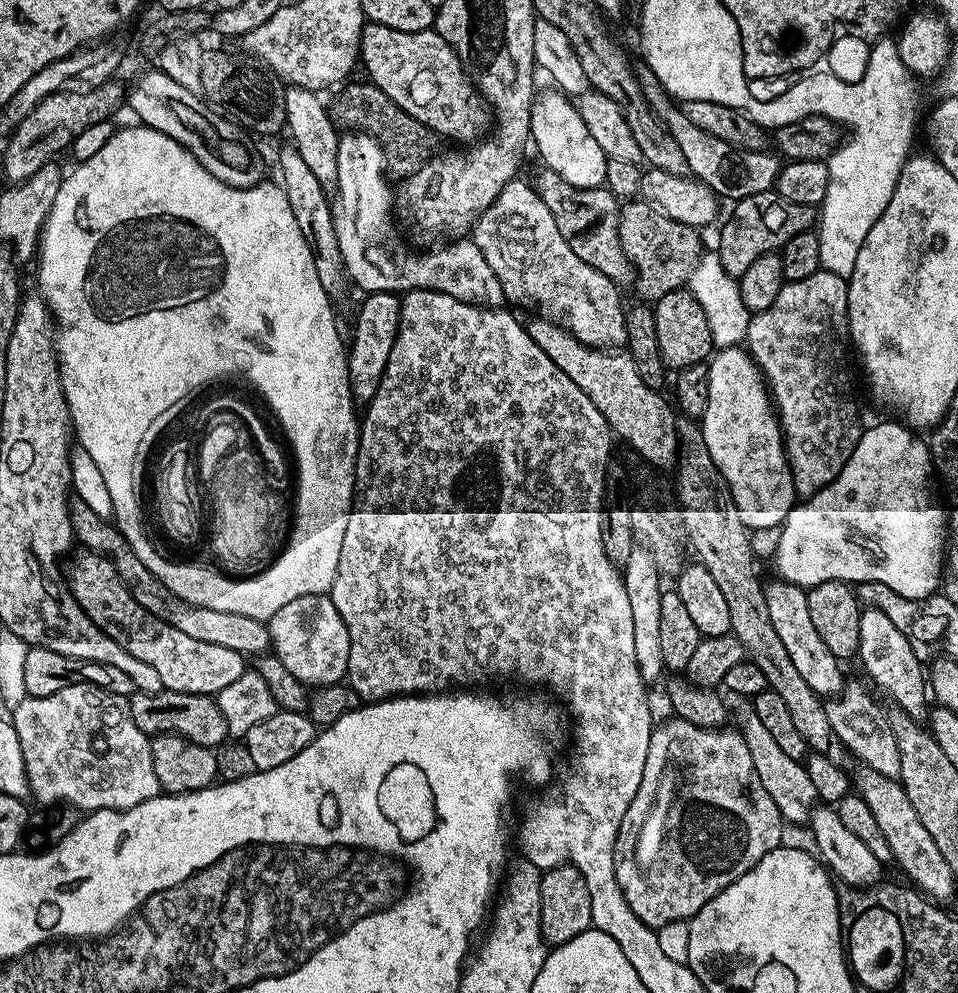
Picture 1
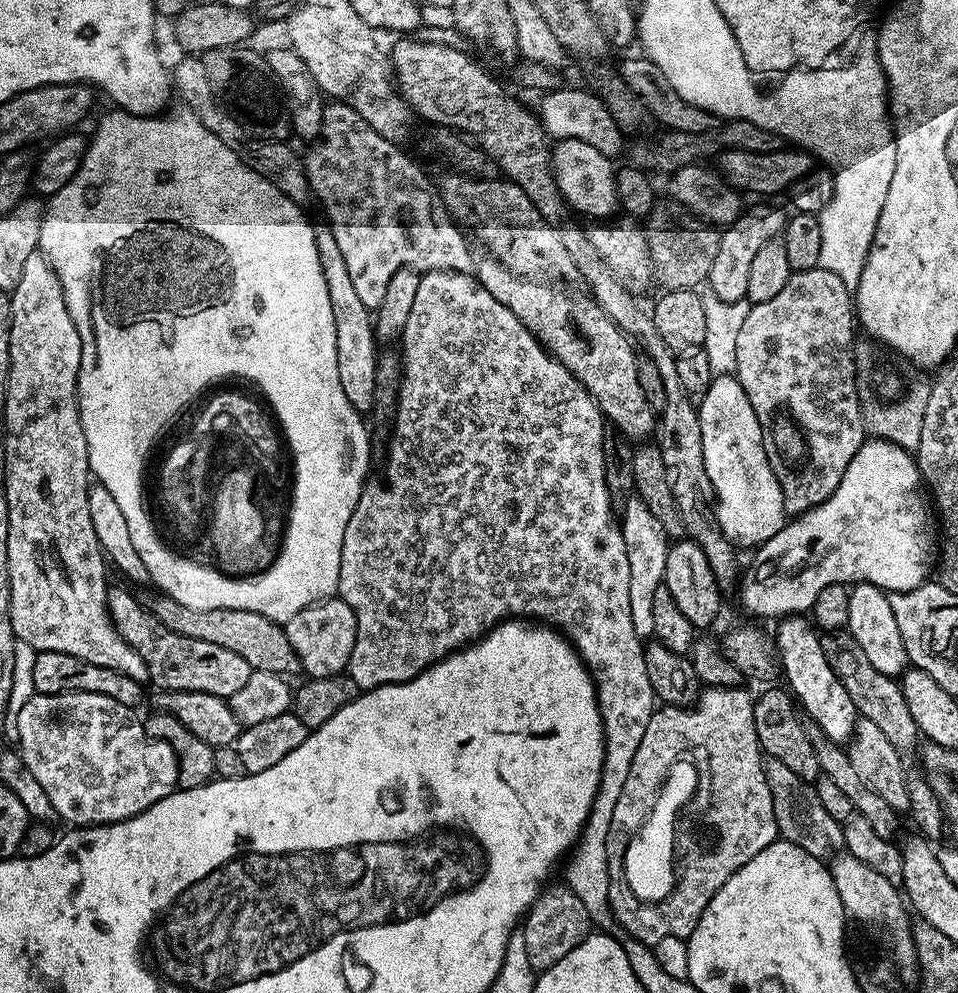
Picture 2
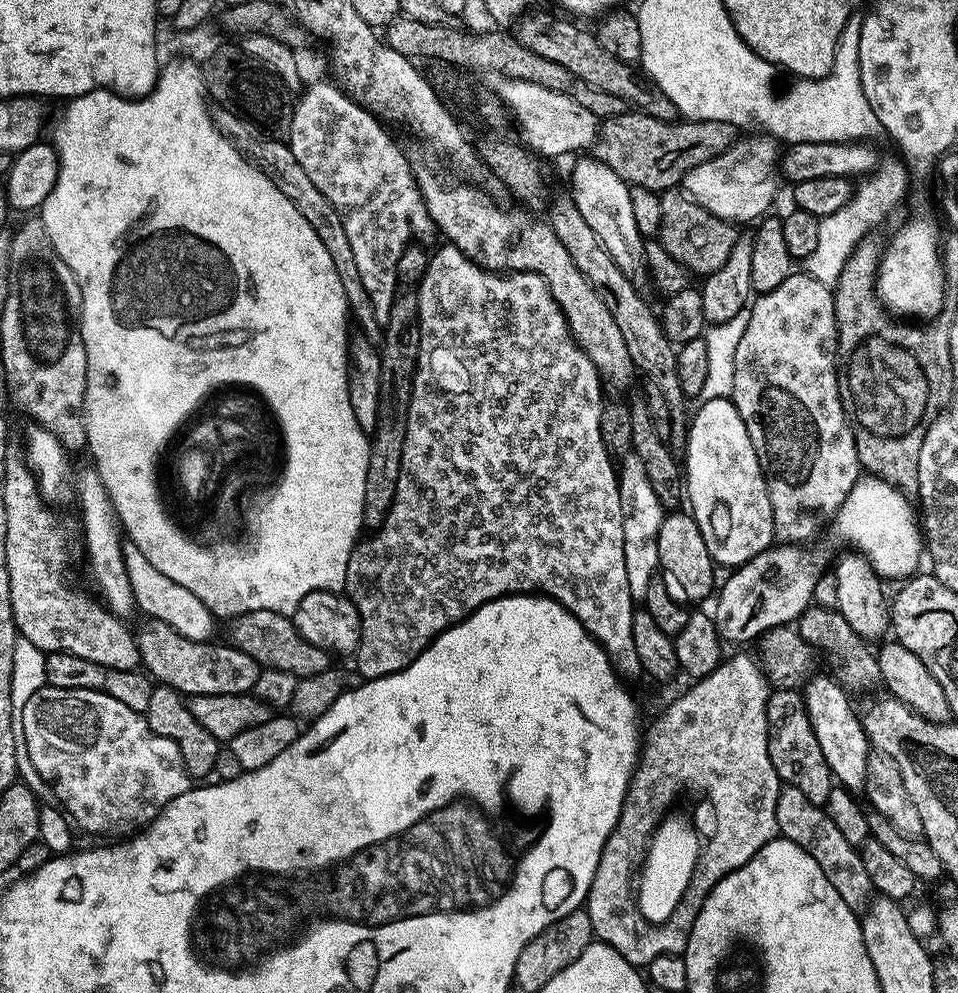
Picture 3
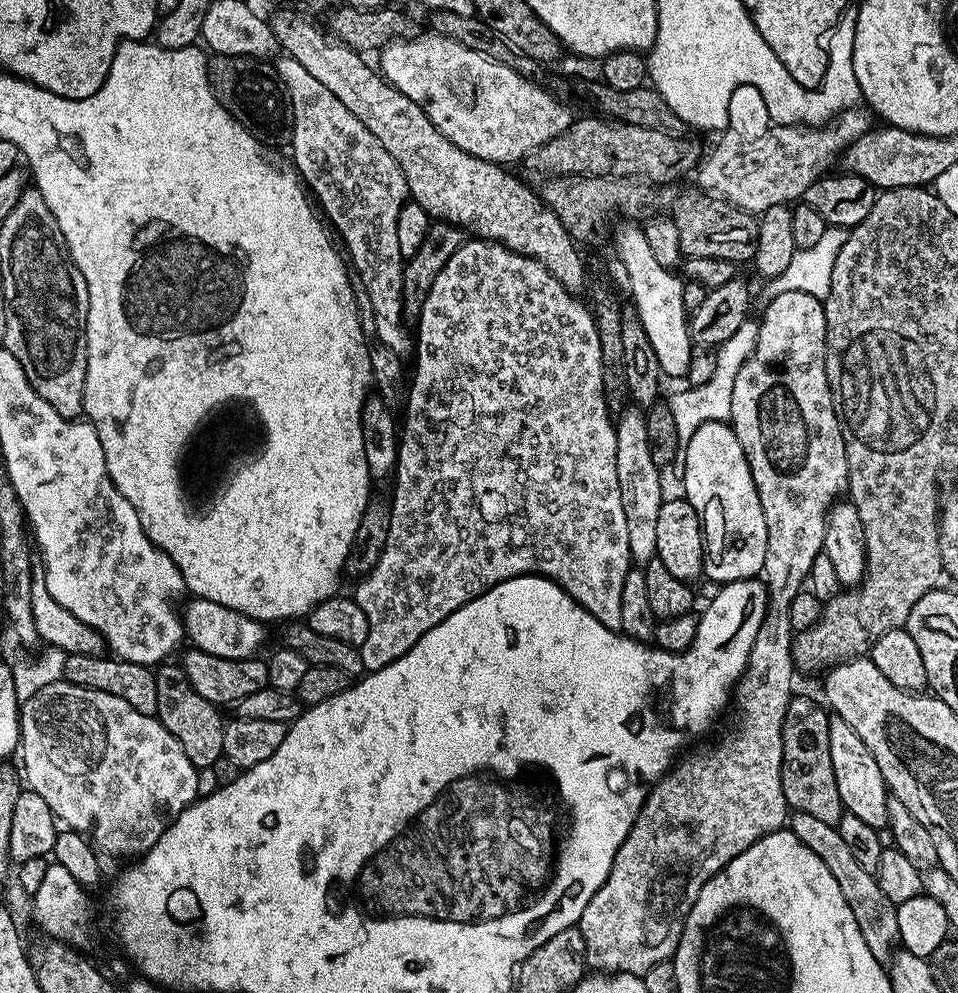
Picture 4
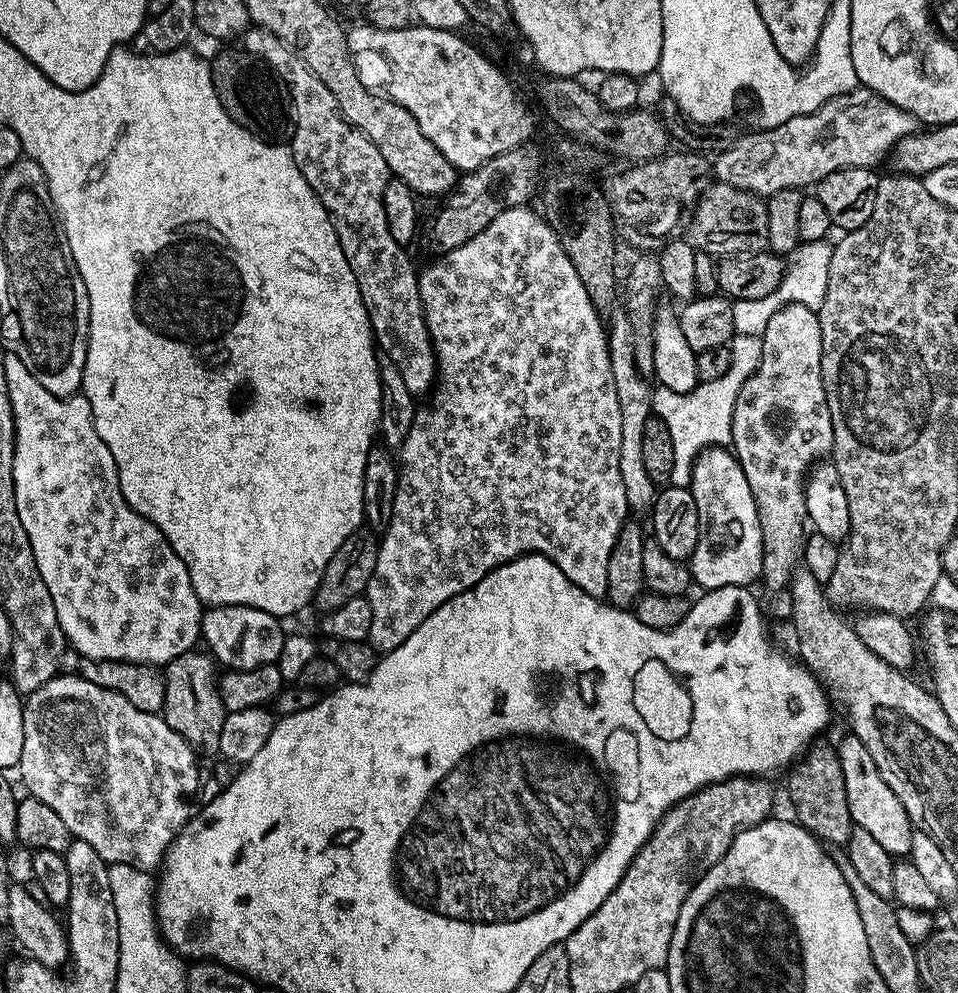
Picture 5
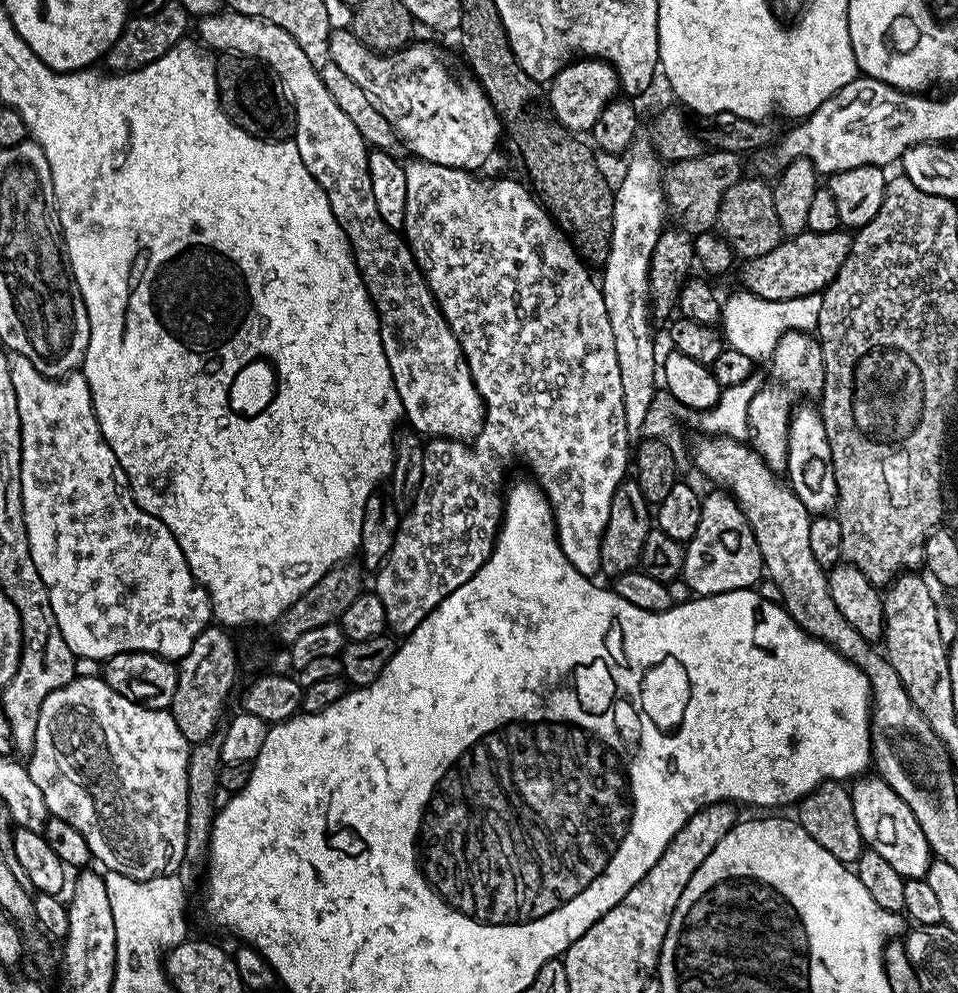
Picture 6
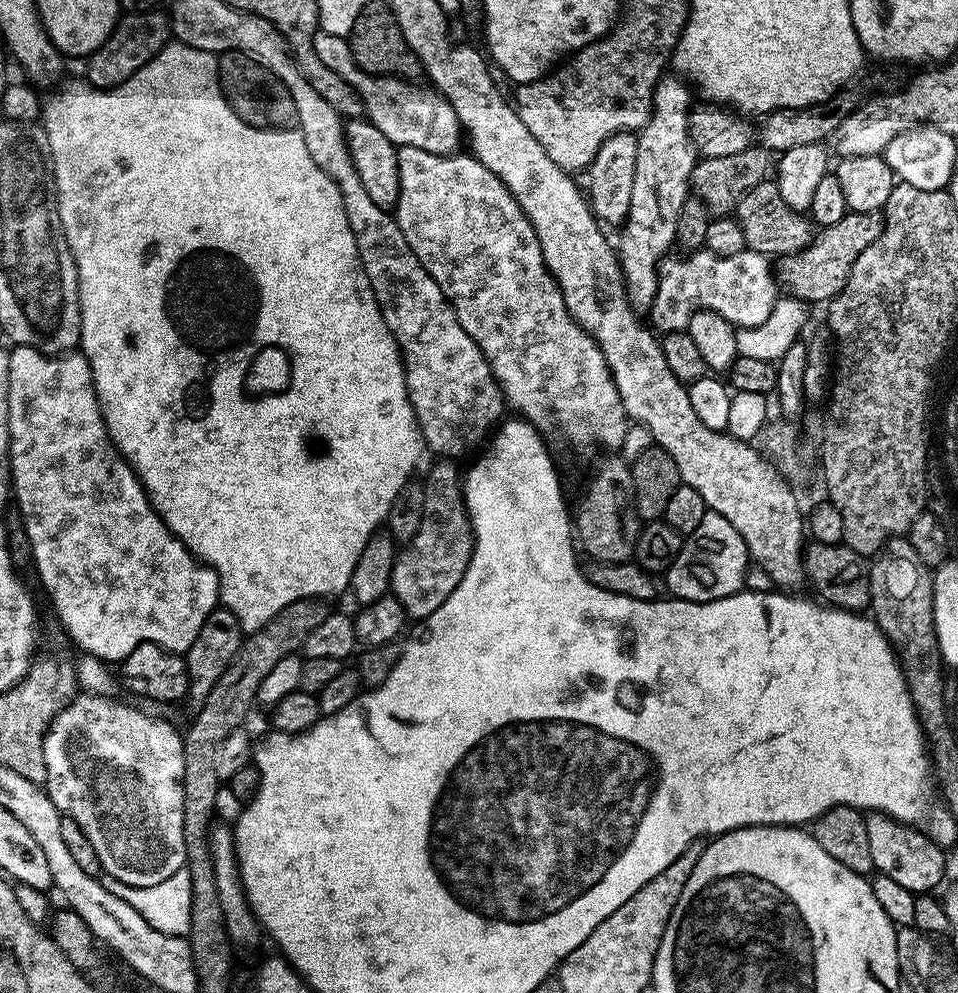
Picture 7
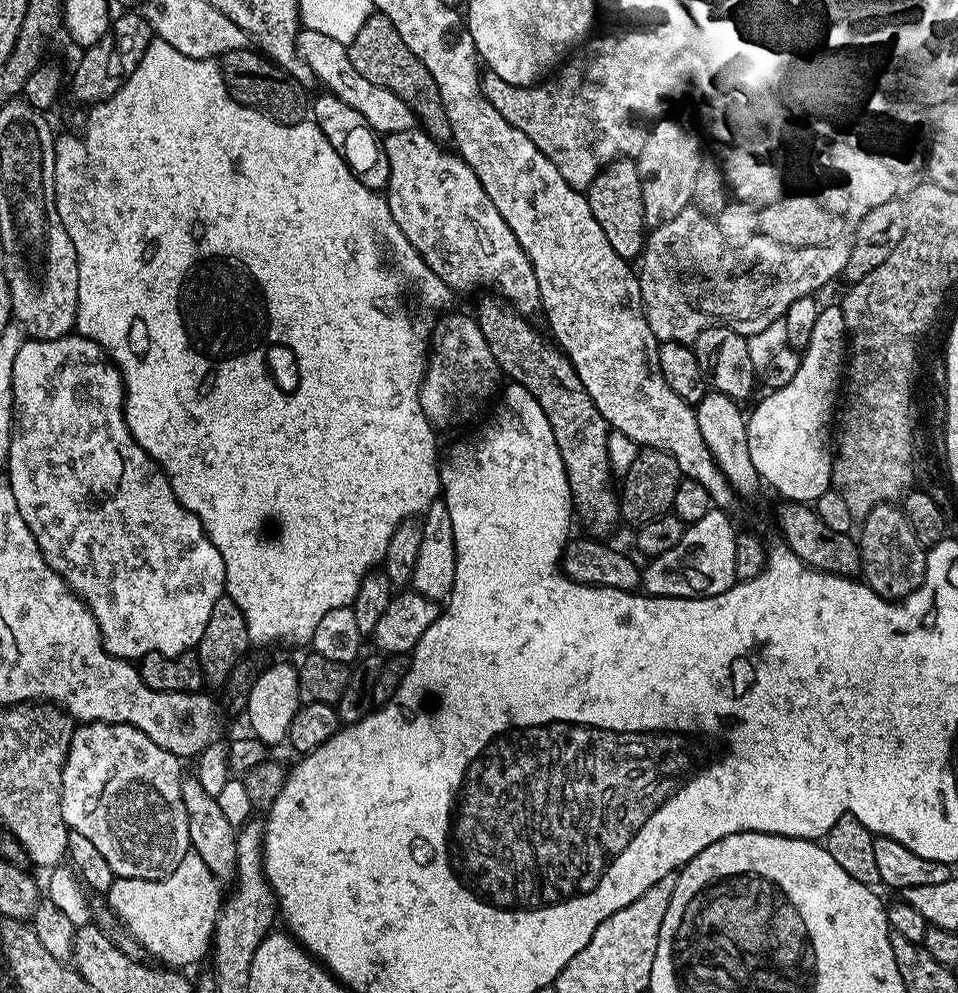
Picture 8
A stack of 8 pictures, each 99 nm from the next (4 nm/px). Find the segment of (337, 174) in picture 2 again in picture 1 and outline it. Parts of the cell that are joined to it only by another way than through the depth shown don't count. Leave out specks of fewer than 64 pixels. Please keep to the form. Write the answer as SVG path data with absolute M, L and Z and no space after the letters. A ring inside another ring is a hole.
M345 131L338 142L338 178L334 185L334 215L336 218L336 233L338 234L338 250L342 250L342 258L344 259L344 270L347 279L353 285L356 284L361 288L361 293L369 292L395 292L397 294L407 294L417 292L425 288L426 290L434 290L435 292L445 292L454 298L458 298L467 304L479 304L486 308L500 308L505 303L506 297L502 290L502 282L498 282L498 278L494 274L494 270L490 270L490 266L486 263L486 258L482 258L482 250L478 250L478 246L471 238L456 238L452 244L444 244L441 248L436 248L433 252L411 252L402 241L396 237L396 228L392 225L392 208L394 212L394 192L388 189L388 184L384 181L384 172L386 173L386 157L380 144L373 136L367 136L365 132Z

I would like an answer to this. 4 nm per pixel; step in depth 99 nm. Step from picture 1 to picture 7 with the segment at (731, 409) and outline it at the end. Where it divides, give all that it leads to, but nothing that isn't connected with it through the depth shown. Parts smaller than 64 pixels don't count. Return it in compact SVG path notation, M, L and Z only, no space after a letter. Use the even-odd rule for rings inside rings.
M705 511L702 522L698 522L698 530L683 537L678 558L674 558L668 568L666 579L672 591L669 593L677 600L693 600L699 604L733 596L745 587L744 576L749 565L748 547L742 542L742 534L738 534L722 514Z

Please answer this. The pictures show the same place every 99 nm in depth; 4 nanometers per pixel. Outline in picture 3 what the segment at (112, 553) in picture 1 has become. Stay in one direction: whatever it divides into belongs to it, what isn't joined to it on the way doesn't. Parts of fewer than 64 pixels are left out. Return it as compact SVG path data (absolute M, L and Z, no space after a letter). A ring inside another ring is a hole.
M271 608L270 610L250 610L241 616L231 617L228 628L227 643L231 647L242 650L242 654L250 654L261 669L274 668L286 670L297 678L322 674L322 670L333 667L333 657L326 650L314 646L314 642L306 642L302 634L294 626L291 615Z

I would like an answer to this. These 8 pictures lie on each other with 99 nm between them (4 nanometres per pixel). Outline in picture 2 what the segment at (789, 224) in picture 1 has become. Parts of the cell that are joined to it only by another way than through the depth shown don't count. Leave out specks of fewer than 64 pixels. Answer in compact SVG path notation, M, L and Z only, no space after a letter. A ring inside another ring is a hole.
M756 202L753 208L745 207L739 218L720 232L718 254L714 257L714 266L710 266L706 288L711 295L717 296L724 304L745 299L746 278L750 275L754 254L758 254L758 250L762 250L766 242L777 239L783 233L786 212L775 208L772 204L775 203Z

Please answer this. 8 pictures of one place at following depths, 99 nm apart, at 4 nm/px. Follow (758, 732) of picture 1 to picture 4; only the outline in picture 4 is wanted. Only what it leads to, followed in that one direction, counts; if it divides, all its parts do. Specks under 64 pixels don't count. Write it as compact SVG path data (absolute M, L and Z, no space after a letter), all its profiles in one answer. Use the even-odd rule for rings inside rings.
M793 811L790 816L790 831L802 843L810 846L810 850L814 850L814 854L818 854L822 862L826 862L830 874L834 874L834 887L846 897L850 911L854 913L854 919L858 922L858 930L862 930L862 938L866 941L866 946L870 946L870 954L874 954L874 958L882 962L891 961L902 936L901 913L897 905L892 904L890 898L886 898L886 894L882 894L875 875L858 866L842 838L839 827L821 822L810 814Z

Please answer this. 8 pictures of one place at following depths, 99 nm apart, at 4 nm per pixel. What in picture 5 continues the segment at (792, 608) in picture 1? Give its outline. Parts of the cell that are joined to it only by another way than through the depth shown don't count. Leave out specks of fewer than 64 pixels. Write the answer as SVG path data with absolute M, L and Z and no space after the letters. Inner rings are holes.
M845 736L845 740L838 744L838 751L842 762L842 778L846 778L846 802L850 802L853 825L868 831L894 858L907 857L914 825L906 814L906 806L898 802L898 794L894 794L894 790L886 786L882 774L878 774L878 765L870 755L870 750L862 746L857 736Z

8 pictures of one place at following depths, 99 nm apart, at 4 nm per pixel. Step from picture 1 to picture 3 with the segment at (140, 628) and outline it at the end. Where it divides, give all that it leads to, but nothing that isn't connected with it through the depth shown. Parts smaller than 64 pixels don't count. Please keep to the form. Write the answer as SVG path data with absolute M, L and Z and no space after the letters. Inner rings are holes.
M148 620L145 625L134 637L143 671L156 684L165 684L191 698L202 694L251 693L254 682L258 682L262 669L250 654L242 654L242 650L224 642L194 642L190 638L182 638L178 630L170 630L170 626L157 620Z

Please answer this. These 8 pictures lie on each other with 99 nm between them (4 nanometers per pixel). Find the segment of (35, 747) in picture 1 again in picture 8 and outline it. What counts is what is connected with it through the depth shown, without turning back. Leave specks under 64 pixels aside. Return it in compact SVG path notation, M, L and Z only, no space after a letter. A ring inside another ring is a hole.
M81 723L72 733L62 770L62 818L71 831L83 834L110 862L117 878L161 880L171 874L190 850L190 826L182 802L181 757L159 748L142 730L129 724Z

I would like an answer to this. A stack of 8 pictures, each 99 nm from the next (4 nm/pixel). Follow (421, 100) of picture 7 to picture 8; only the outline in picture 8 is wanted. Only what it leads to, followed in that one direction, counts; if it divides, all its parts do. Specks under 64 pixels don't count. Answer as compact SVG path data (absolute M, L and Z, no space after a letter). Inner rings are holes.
M301 27L296 36L296 53L304 59L306 66L310 66L310 70L314 70L317 81L325 84L328 87L325 89L331 95L342 98L346 106L354 106L354 110L358 110L358 114L370 122L377 134L411 132L417 127L416 115L410 106L406 106L406 102L402 102L402 98L398 98L398 94L390 94L390 90L382 90L382 86L366 82L362 74L352 69L347 47L342 42L334 42L334 38L329 38L327 34L318 34L318 30Z

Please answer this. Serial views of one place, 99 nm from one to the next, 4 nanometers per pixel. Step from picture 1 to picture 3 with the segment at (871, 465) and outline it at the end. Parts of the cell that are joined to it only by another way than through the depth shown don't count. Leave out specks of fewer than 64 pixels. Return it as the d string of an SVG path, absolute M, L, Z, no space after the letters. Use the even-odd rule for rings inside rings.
M864 474L856 481L850 494L846 494L842 506L830 520L833 534L848 544L844 546L851 546L867 556L877 576L885 581L900 582L917 575L921 571L920 559L923 561L926 556L922 524L913 501L911 504L907 499L911 500L901 489L876 476ZM780 544L767 548L762 554L758 554L750 562L741 564L731 573L732 576L724 585L718 588L716 600L716 621L714 627L725 641L733 640L736 646L744 646L747 640L755 641L757 638L769 632L771 628L791 625L813 603L812 595L818 578L823 576L829 567L828 560L820 548L808 548L812 546L797 546L795 544Z

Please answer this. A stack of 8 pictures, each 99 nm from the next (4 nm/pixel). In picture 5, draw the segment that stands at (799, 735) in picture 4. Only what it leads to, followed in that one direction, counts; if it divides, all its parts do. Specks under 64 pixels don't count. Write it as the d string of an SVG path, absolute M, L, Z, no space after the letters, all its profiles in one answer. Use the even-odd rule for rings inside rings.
M816 742L792 765L788 776L788 800L792 803L794 819L811 836L825 845L847 845L853 830L850 802L846 802L846 778L842 778L840 753L835 747Z

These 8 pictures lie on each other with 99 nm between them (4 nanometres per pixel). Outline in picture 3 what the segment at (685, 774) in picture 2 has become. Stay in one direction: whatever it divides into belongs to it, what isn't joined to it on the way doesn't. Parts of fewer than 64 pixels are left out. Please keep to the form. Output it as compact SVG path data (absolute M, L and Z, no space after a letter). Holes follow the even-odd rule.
M672 812L661 821L645 853L636 884L637 908L645 923L660 926L670 918L693 877L701 847L701 837L689 817Z

